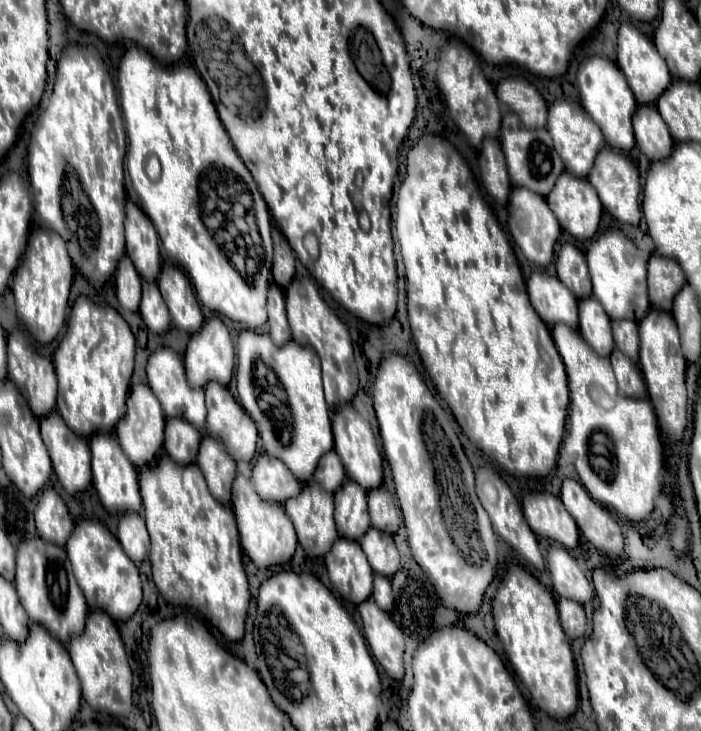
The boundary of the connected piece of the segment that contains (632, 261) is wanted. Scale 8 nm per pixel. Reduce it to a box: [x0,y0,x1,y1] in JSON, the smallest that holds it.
[587,228,649,322]

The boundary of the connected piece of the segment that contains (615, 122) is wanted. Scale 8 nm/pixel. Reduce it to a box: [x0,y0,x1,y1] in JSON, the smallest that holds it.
[577,56,637,152]

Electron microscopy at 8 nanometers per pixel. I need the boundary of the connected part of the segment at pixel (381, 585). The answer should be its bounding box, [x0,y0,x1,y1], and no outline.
[373,574,393,610]

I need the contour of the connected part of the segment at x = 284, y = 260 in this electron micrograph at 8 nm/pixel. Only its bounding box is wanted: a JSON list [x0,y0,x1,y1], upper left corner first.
[273,228,295,288]

